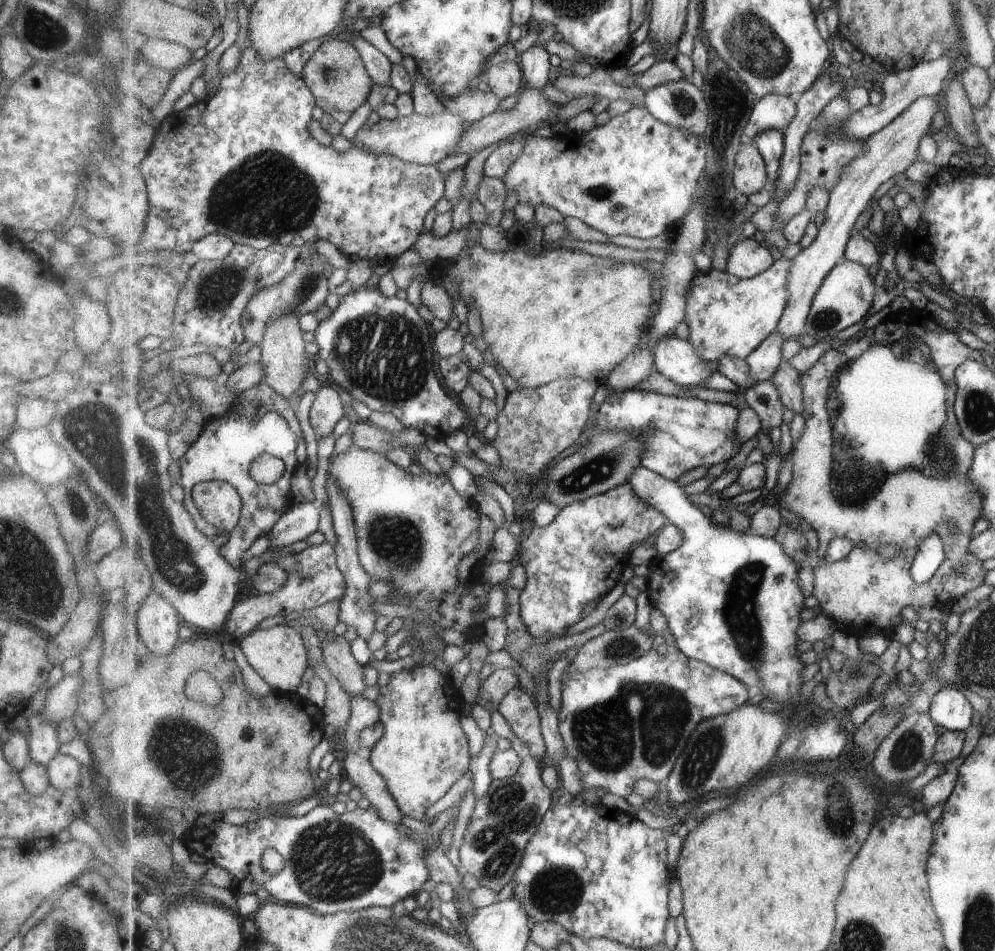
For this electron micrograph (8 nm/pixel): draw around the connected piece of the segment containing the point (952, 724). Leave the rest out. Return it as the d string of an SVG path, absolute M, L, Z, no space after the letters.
M943 686L931 698L930 717L947 731L967 731L973 724L975 707L963 690L953 686Z

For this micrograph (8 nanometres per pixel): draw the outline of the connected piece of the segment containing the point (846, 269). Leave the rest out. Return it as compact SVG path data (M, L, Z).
M847 259L839 263L817 291L808 316L806 333L814 338L819 336L819 338L833 340L841 330L863 320L869 314L869 310L874 308L873 300L875 300L877 286L873 277L867 267L860 262Z

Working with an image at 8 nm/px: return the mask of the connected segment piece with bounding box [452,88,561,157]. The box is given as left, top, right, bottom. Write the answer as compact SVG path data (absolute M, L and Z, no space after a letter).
M521 89L521 96L519 96L519 102L516 104L513 110L509 112L494 112L480 121L469 123L466 126L465 134L452 154L470 154L471 157L475 156L477 152L481 152L483 148L487 148L490 144L499 142L507 136L519 132L519 130L525 130L525 128L533 128L537 126L539 122L545 122L545 120L551 120L555 118L557 110L561 105L551 104L539 89Z

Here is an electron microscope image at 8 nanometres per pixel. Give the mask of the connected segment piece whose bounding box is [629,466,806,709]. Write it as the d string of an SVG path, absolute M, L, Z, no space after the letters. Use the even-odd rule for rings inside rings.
M641 466L641 468L637 469L630 479L629 484L634 486L636 495L639 495L643 500L646 500L649 504L655 506L656 509L665 513L665 516L670 520L670 524L681 529L684 534L684 541L680 548L677 548L677 550L669 554L660 555L658 561L649 564L650 576L647 578L648 594L652 606L660 610L667 618L668 626L676 640L677 648L690 659L707 663L709 666L733 675L749 688L759 688L760 694L789 709L792 706L792 701L801 696L802 688L805 684L803 670L805 670L806 666L801 662L801 652L799 652L799 648L797 648L800 639L798 630L803 622L803 620L801 620L801 612L803 612L803 608L805 608L805 596L803 596L803 590L801 590L801 578L799 578L799 566L797 566L797 562L783 550L783 546L773 537L753 533L740 533L739 531L733 530L729 524L718 526L711 520L710 516L707 516L701 508L697 508L697 506L689 500L689 495L685 494L683 487L679 486L676 481L670 481L663 475L650 471L647 467Z

